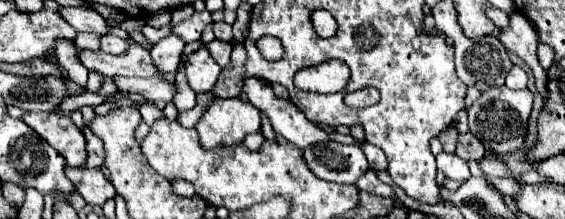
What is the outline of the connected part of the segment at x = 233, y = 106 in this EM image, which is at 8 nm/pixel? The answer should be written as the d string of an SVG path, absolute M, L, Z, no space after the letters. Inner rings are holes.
M214 99L208 111L196 123L200 145L204 149L234 147L250 133L260 133L260 111L252 103L234 99Z

